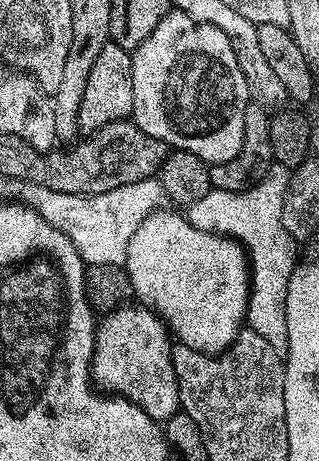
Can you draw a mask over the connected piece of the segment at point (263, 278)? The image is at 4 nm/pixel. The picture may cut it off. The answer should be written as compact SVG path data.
M274 163L268 174L247 190L232 192L214 188L187 208L187 218L195 227L229 236L245 249L249 257L247 324L281 357L287 354L287 288L299 263L298 245L283 226L283 202L287 198L290 175L290 169Z

